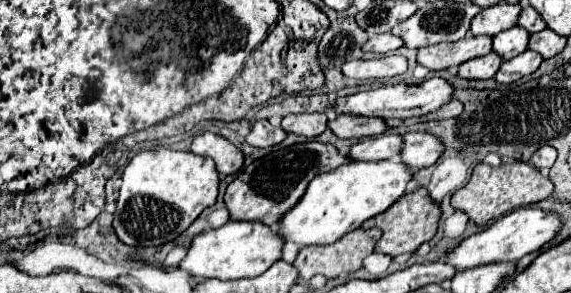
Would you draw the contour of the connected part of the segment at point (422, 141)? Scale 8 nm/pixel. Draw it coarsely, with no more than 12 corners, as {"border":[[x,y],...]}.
{"border":[[404,134],[400,160],[418,170],[436,164],[444,146],[432,134]]}

